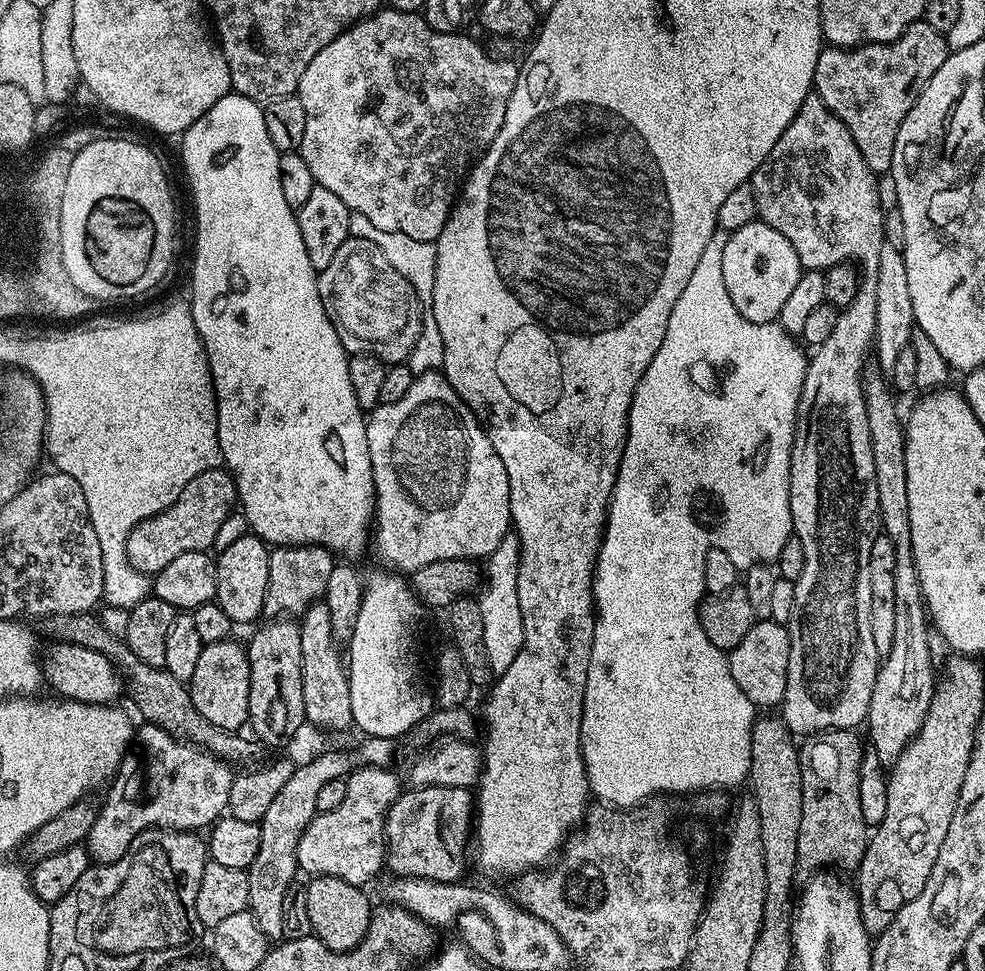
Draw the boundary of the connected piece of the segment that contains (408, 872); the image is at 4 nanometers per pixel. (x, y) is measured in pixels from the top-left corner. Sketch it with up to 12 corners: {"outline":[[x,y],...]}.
{"outline":[[469,789],[401,791],[387,871],[455,884],[473,836]]}

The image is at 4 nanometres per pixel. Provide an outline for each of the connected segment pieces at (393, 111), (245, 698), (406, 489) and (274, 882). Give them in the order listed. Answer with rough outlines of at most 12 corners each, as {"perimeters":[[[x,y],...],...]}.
{"perimeters":[[[385,7],[306,66],[301,158],[434,242],[520,73]],[[236,638],[205,644],[188,693],[229,734],[248,724],[250,662]],[[443,371],[366,416],[374,548],[487,558],[510,478]],[[395,739],[293,767],[260,819],[247,911],[269,941],[298,876],[298,842],[318,790],[356,768],[387,768]]]}

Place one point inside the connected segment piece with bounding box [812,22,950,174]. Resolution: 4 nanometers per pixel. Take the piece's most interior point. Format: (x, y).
(870, 89)

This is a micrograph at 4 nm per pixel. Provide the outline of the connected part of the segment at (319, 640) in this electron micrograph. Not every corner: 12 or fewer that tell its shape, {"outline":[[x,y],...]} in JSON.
{"outline":[[330,610],[299,617],[309,725],[353,727],[350,682]]}

